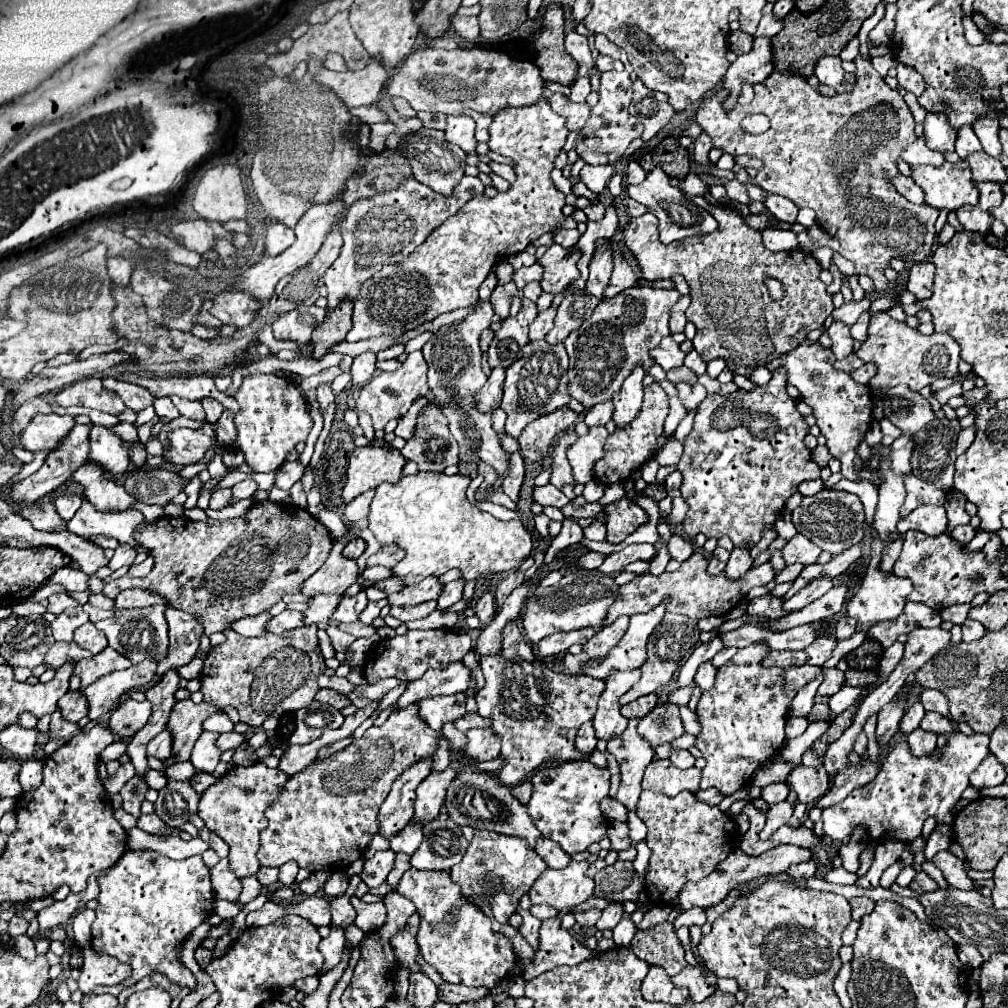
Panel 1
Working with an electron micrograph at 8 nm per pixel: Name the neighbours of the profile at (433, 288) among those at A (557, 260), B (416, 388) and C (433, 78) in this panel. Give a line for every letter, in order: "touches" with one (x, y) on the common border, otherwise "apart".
A: touches (564, 246)
B: apart
C: touches (519, 107)

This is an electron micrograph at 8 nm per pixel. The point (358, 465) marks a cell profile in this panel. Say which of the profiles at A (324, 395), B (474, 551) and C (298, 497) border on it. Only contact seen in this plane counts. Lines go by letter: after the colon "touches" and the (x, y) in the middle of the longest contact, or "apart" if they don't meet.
A: apart
B: touches (388, 482)
C: apart

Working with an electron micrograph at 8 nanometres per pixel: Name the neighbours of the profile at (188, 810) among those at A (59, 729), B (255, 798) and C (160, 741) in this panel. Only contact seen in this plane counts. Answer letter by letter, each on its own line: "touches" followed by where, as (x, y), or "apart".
A: apart
B: touches (198, 804)
C: apart

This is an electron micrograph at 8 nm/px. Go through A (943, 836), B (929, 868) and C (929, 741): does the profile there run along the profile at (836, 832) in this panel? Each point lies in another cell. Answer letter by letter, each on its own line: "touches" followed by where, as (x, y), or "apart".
A: touches (945, 823)
B: apart
C: touches (912, 754)

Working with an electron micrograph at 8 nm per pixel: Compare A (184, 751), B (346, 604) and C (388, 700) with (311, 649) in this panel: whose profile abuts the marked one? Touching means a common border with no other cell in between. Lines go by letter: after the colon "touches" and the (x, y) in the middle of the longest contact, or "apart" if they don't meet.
A: touches (211, 704)
B: apart
C: apart

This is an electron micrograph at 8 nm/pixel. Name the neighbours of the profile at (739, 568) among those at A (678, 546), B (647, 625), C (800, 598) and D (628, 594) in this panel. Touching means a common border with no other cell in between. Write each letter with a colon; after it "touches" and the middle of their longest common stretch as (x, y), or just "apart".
A: apart
B: apart
C: apart
D: touches (738, 578)

